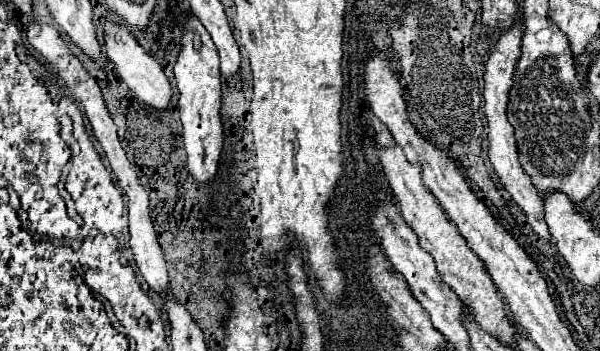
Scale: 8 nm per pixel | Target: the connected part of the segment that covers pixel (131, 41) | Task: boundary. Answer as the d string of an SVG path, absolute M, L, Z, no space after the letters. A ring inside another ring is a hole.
M106 22L104 24L104 32L106 32L106 54L108 58L114 62L116 72L120 74L120 78L128 84L128 88L148 106L152 106L158 112L166 112L170 110L172 104L172 86L166 78L166 74L162 72L162 66L144 52L144 48L136 42L136 38L132 36L132 32L124 26Z

